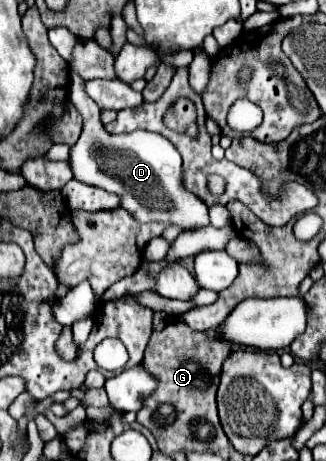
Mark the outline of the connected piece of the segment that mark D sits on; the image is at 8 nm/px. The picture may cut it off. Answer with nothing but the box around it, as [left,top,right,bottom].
[70,71,210,231]

